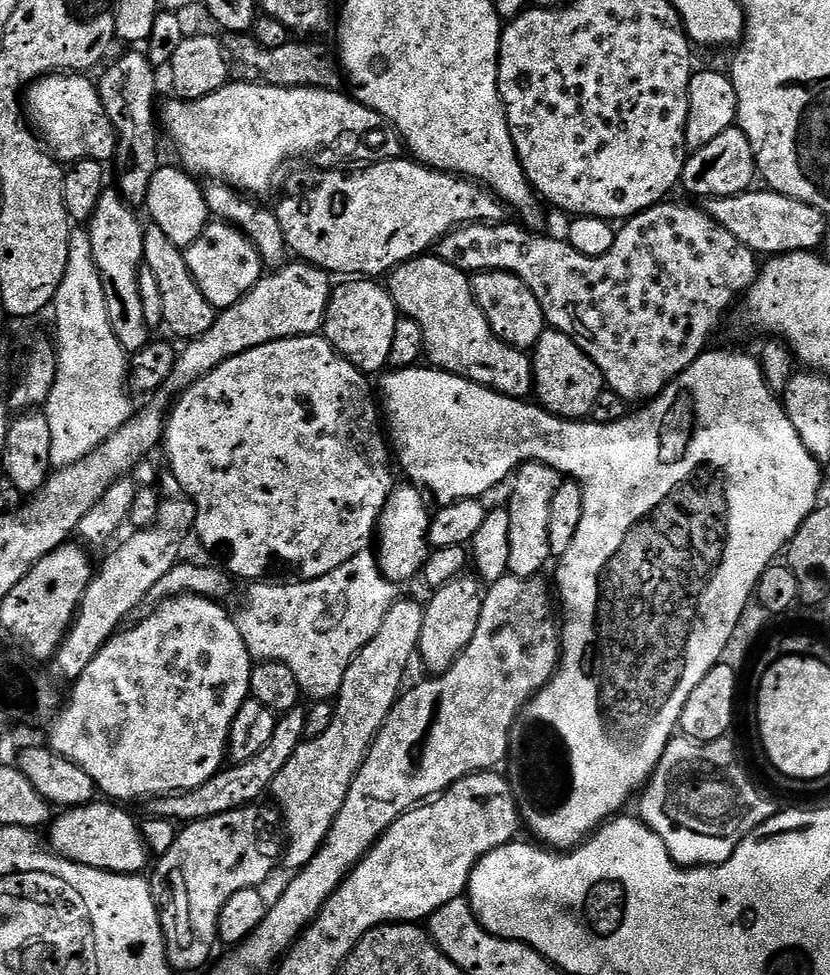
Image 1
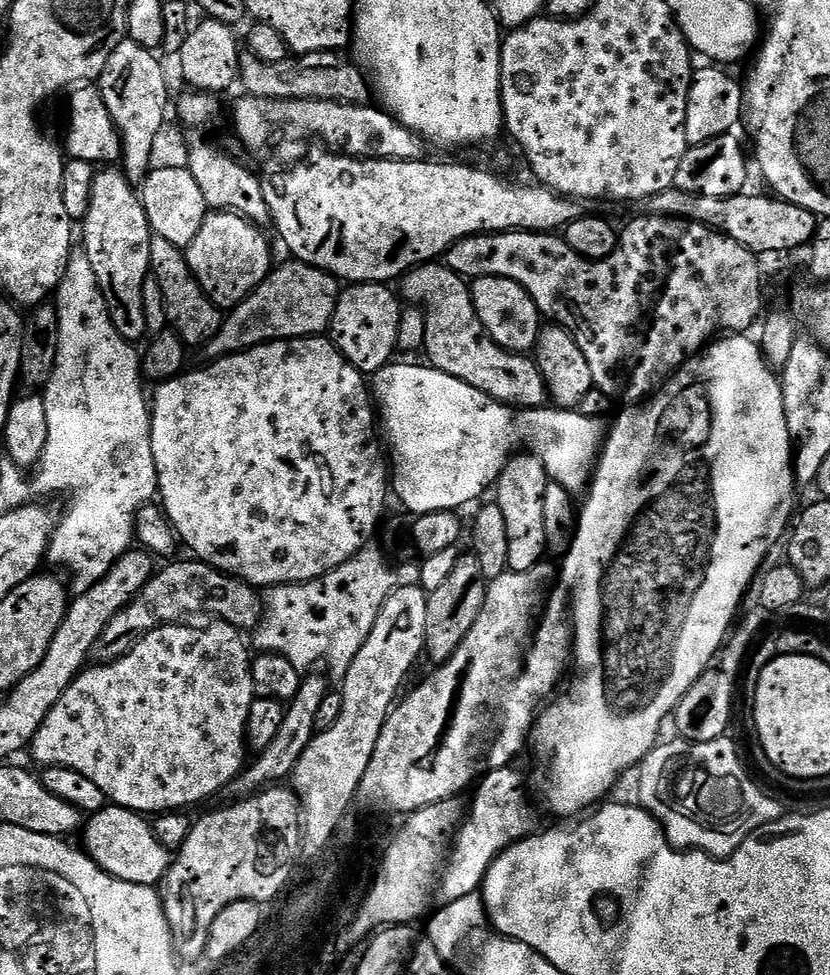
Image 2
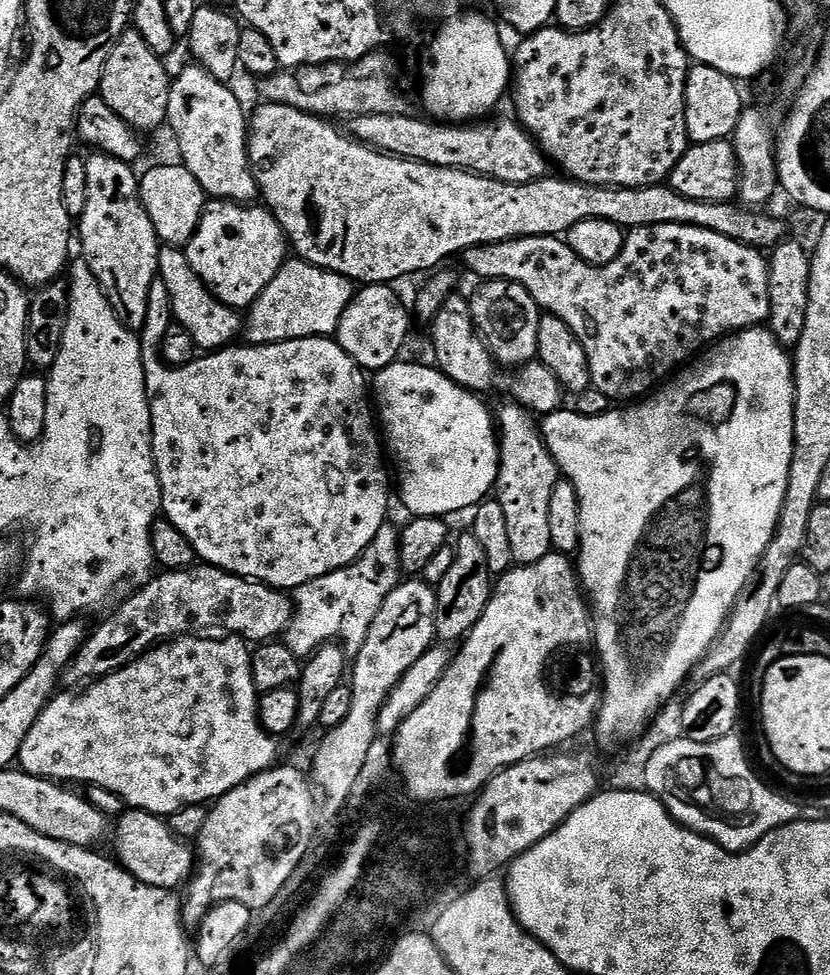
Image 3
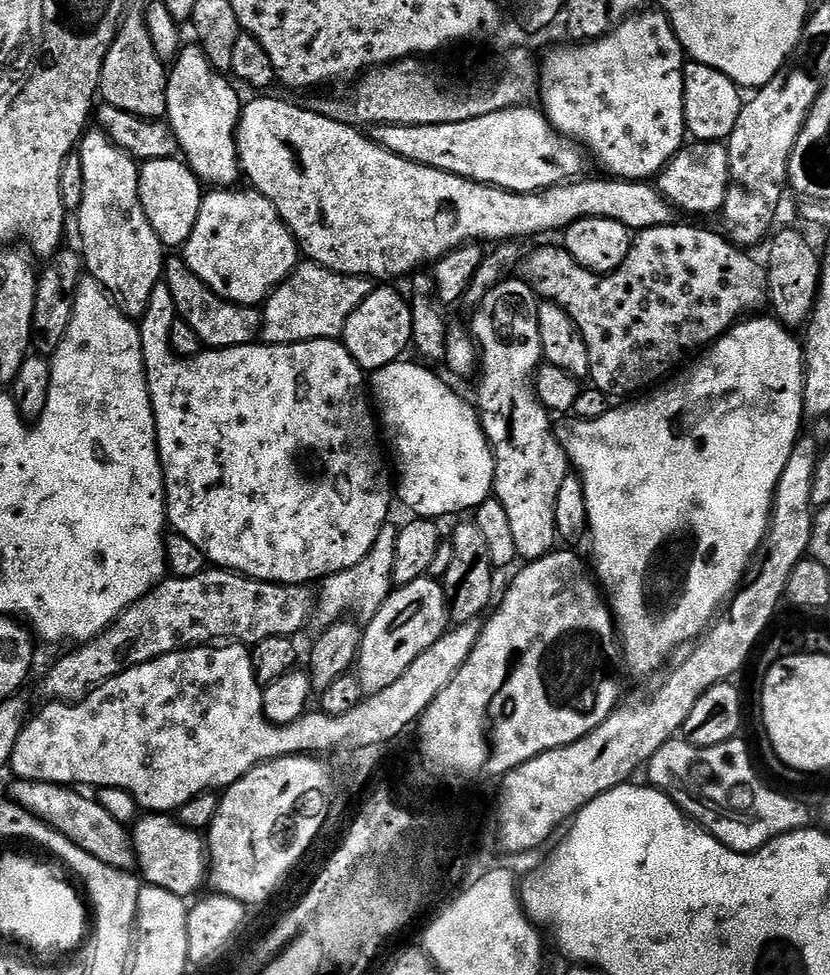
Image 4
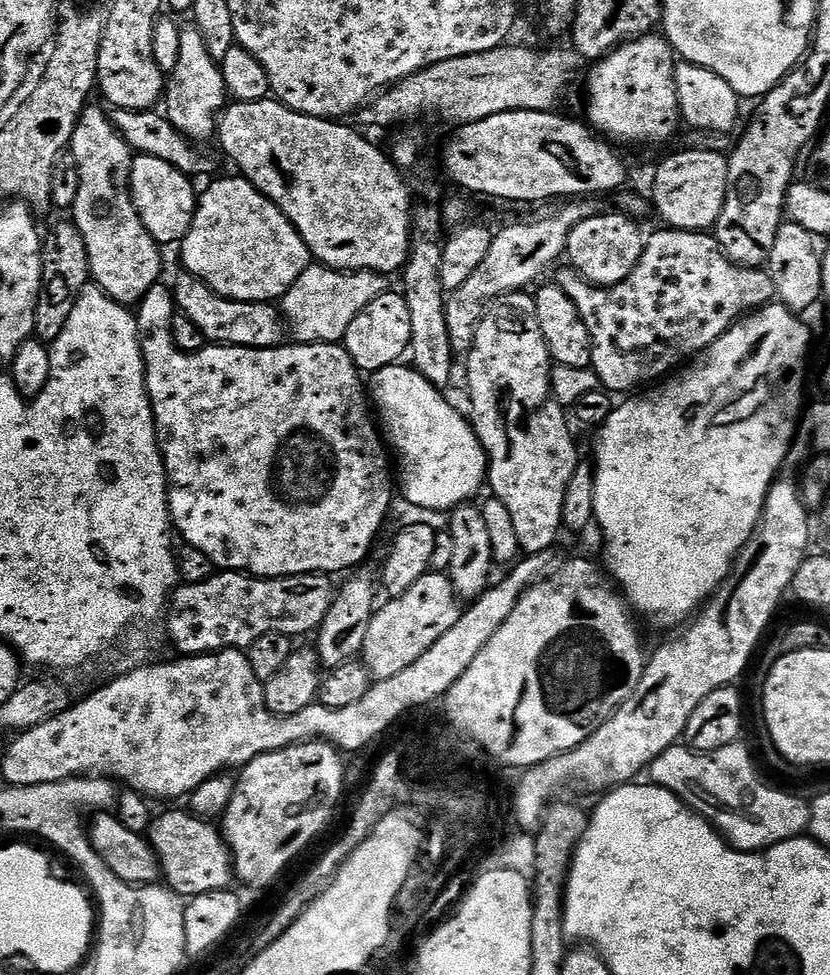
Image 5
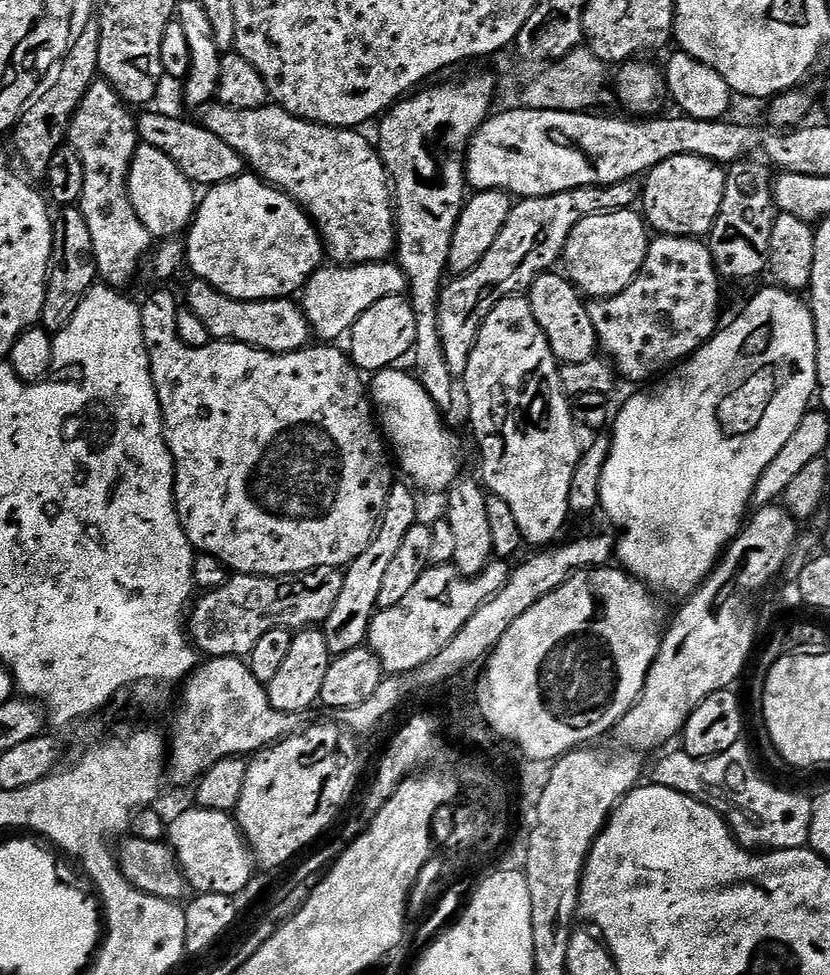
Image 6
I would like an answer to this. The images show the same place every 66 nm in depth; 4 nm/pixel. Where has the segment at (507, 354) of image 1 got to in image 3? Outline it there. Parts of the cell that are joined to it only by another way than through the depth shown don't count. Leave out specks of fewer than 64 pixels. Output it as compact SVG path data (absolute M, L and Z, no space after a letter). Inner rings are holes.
M453 294L445 302L430 321L432 328L432 348L436 351L435 367L445 376L449 376L454 383L467 388L469 392L485 394L495 386L498 391L505 392L509 401L515 402L537 417L543 418L552 412L559 412L565 407L566 393L562 385L550 374L545 364L529 362L523 366L504 370L499 376L496 359L488 351L488 345L480 338L476 330L476 323L472 321L472 306L460 294Z

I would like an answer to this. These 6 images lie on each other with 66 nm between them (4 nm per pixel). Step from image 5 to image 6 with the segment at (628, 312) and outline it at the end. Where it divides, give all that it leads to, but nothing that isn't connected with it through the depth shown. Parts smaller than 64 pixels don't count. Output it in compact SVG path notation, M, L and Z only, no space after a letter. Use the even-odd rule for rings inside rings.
M657 235L649 243L642 270L622 294L587 301L599 351L623 379L651 381L667 373L716 335L720 284L722 277L703 239Z

